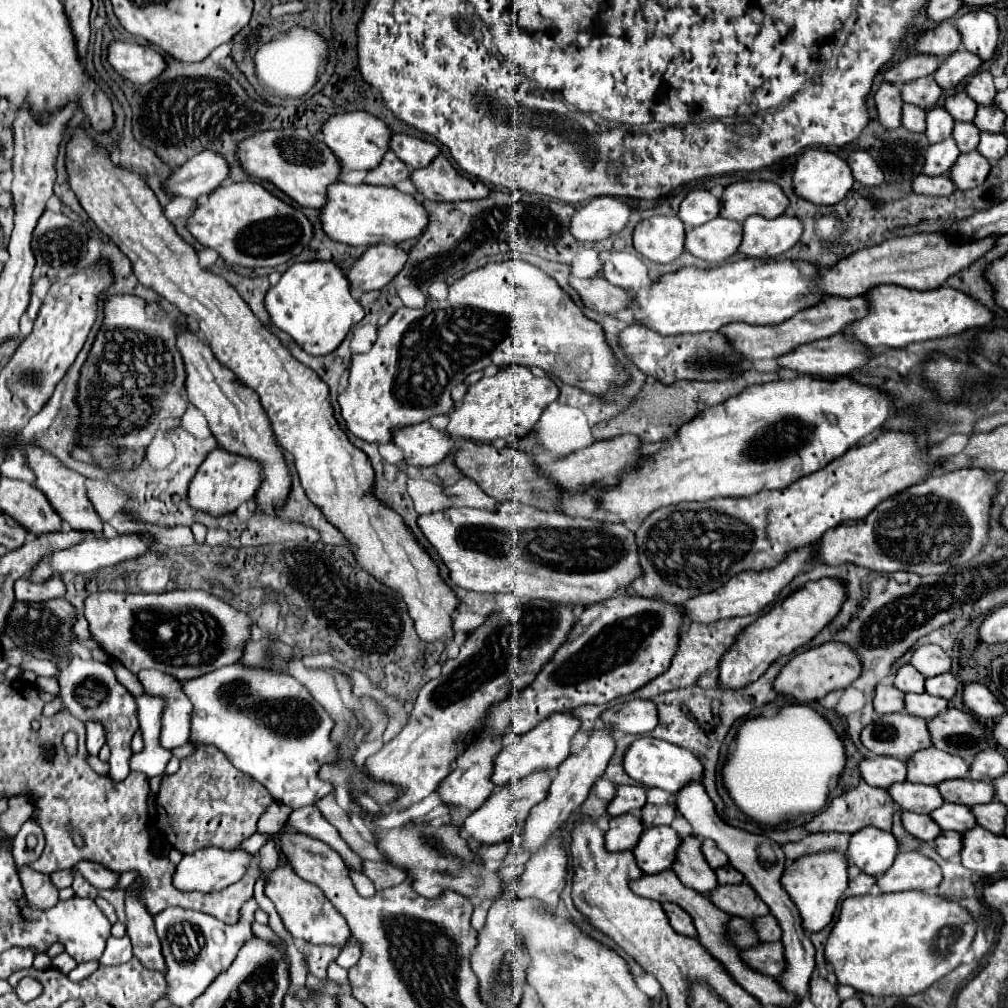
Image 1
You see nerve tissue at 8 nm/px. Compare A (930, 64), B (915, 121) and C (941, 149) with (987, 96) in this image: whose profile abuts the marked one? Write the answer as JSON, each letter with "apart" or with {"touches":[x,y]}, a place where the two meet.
{"A":"apart","B":"apart","C":"apart"}

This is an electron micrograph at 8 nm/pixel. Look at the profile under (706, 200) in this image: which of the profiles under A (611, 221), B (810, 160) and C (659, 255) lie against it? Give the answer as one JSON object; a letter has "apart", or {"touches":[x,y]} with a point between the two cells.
{"A":"apart","B":"apart","C":{"touches":[681,221]}}

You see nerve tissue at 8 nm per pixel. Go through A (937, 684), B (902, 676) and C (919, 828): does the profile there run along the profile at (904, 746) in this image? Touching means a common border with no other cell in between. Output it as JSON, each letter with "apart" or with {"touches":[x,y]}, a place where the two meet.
{"A":"apart","B":"apart","C":"apart"}

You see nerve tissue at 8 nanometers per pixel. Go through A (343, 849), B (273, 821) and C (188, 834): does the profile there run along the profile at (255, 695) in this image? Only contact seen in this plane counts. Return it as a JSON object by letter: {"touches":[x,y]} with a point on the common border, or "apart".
{"A":{"touches":[304,806]},"B":{"touches":[284,804]},"C":{"touches":[236,767]}}

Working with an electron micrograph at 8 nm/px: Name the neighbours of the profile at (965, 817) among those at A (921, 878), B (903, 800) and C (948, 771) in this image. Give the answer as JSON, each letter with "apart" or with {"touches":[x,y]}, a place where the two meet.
{"A":"apart","B":{"touches":[938,807]},"C":"apart"}

